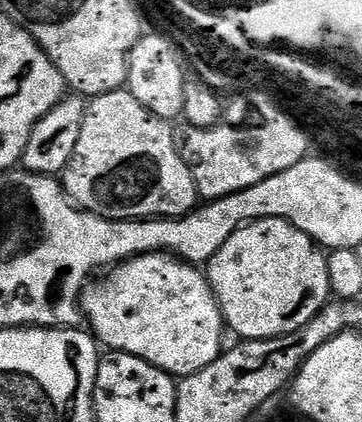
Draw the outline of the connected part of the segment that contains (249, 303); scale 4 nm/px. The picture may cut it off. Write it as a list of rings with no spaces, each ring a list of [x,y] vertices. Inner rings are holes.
[[[257,218],[255,222],[247,222],[232,232],[232,236],[224,240],[224,248],[220,248],[220,252],[216,252],[216,256],[205,263],[204,273],[222,309],[223,323],[229,329],[231,326],[242,340],[275,338],[296,332],[311,322],[332,298],[327,251],[314,239],[300,232],[300,228],[288,224],[282,218]]]

